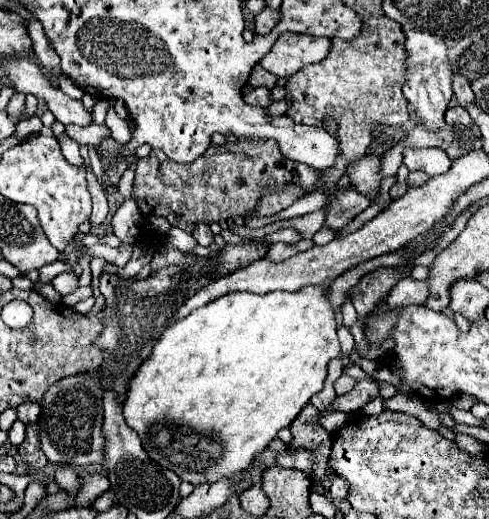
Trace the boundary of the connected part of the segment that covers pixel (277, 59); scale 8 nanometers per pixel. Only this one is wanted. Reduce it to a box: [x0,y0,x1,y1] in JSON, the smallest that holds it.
[259,32,329,78]

